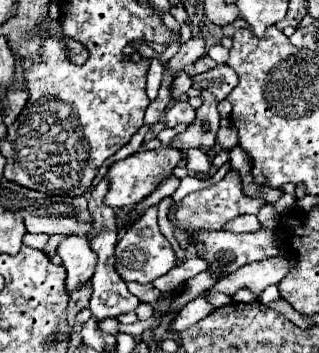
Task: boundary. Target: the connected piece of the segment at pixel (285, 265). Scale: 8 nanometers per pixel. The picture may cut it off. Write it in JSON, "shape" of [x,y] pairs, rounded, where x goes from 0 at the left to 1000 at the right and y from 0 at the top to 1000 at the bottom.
{"shape":[[[868,725],[868,731],[837,731],[837,737],[768,748],[743,771],[687,793],[655,827],[730,833],[749,816],[774,816],[793,827],[806,850],[837,810],[868,805],[918,759],[912,748],[918,748],[918,731],[906,725]]]}

